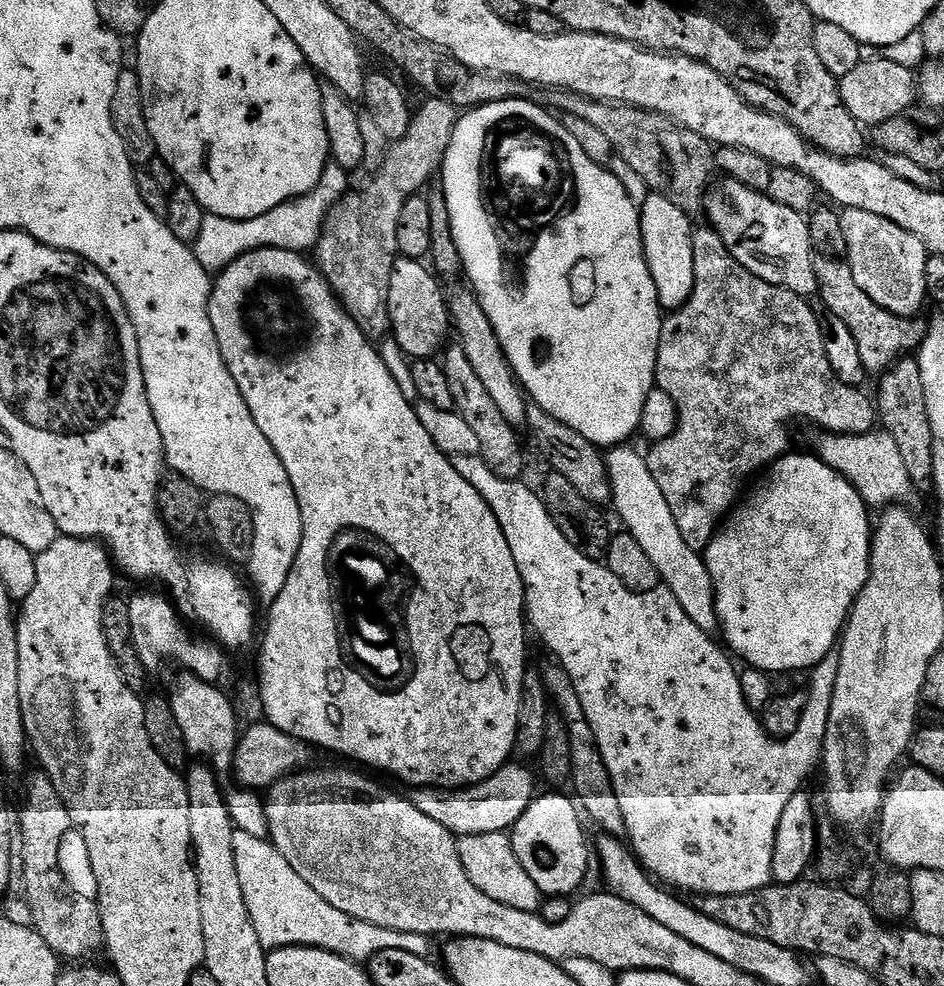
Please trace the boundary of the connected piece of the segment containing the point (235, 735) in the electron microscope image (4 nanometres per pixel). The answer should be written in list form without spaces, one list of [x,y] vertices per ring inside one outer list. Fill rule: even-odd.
[[[180,670],[172,680],[170,699],[178,730],[186,738],[189,753],[196,758],[206,758],[217,773],[231,773],[236,758],[236,745],[242,735],[242,724],[236,714],[236,706],[231,695],[227,696],[222,687],[208,683],[192,672]]]

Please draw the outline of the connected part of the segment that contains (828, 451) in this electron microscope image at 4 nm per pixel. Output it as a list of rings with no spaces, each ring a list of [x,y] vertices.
[[[873,430],[857,436],[824,434],[821,437],[814,448],[815,455],[819,456],[822,462],[826,462],[826,466],[845,476],[860,491],[865,504],[892,506],[897,502],[904,502],[908,495],[913,495],[910,474],[906,474],[906,465],[902,463],[898,442],[894,442],[889,432]]]

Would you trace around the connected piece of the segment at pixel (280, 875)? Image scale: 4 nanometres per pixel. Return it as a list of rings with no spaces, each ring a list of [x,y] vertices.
[[[237,830],[234,834],[234,862],[238,862],[238,879],[242,882],[242,894],[246,897],[246,910],[250,910],[250,920],[254,922],[254,930],[258,930],[258,942],[262,942],[265,950],[273,948],[321,948],[344,956],[347,960],[367,962],[374,954],[382,950],[407,950],[409,954],[418,954],[422,958],[432,960],[437,955],[433,937],[399,932],[389,928],[379,928],[370,922],[362,922],[358,918],[350,918],[350,914],[342,914],[335,906],[330,906],[310,882],[302,879],[302,874],[278,854],[275,846],[265,838],[254,838],[254,834],[246,834]]]

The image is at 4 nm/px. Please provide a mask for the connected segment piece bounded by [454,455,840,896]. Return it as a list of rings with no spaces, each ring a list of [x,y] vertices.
[[[458,456],[455,457],[454,463],[458,474],[462,474],[462,478],[466,478],[466,482],[470,482],[470,486],[474,486],[474,490],[478,490],[478,494],[482,494],[482,498],[486,498],[486,502],[490,506],[490,510],[494,510],[494,518],[498,518],[498,526],[502,526],[502,534],[506,534],[506,542],[510,542],[510,554],[514,554],[514,562],[518,566],[518,574],[522,574],[522,582],[524,583],[524,606],[526,609],[526,620],[534,631],[540,635],[540,640],[553,652],[555,659],[558,661],[561,668],[566,670],[566,674],[570,674],[570,682],[574,682],[574,690],[578,690],[578,702],[582,702],[582,710],[586,710],[586,722],[590,722],[590,730],[594,730],[594,738],[598,738],[598,746],[602,750],[602,758],[606,758],[606,770],[610,770],[610,778],[614,782],[614,790],[618,794],[618,802],[622,805],[622,814],[626,818],[627,837],[630,839],[630,846],[636,853],[637,859],[644,865],[645,872],[651,874],[657,881],[663,882],[665,885],[671,886],[673,889],[679,890],[681,893],[692,892],[696,896],[717,896],[718,894],[746,894],[750,890],[758,890],[765,888],[767,884],[773,883],[772,867],[774,866],[774,848],[776,831],[778,830],[778,822],[782,818],[782,810],[786,810],[786,802],[790,802],[790,798],[794,798],[794,794],[801,791],[805,787],[804,779],[811,774],[812,771],[817,771],[818,765],[822,760],[822,753],[824,751],[824,739],[826,738],[826,730],[830,722],[830,706],[834,702],[834,686],[838,683],[838,666],[840,665],[839,655],[830,654],[826,658],[822,658],[822,662],[818,662],[815,668],[811,669],[810,676],[812,676],[812,689],[807,689],[806,695],[808,698],[808,705],[802,714],[802,722],[798,726],[798,730],[794,730],[794,734],[777,738],[770,736],[764,728],[761,717],[753,712],[752,707],[746,702],[746,698],[742,698],[742,686],[740,685],[740,672],[738,668],[728,661],[729,653],[725,651],[719,643],[718,645],[712,641],[713,637],[709,633],[703,632],[698,626],[694,626],[694,622],[690,622],[686,610],[682,610],[682,606],[678,606],[678,598],[674,598],[674,594],[669,588],[663,586],[655,588],[653,592],[631,592],[624,584],[616,579],[613,572],[608,571],[608,565],[604,562],[594,562],[589,556],[584,556],[577,548],[569,545],[566,534],[562,534],[562,530],[558,530],[558,526],[554,522],[554,518],[548,512],[548,507],[545,506],[539,491],[531,492],[530,489],[524,485],[520,480],[507,480],[498,474],[494,474],[494,470],[490,470],[486,466],[486,462],[478,456]]]

